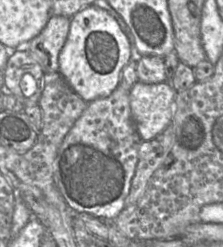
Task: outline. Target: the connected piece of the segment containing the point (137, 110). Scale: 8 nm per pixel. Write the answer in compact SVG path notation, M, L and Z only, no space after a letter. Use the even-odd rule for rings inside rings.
M137 81L129 93L131 116L142 141L149 141L172 123L175 95L177 91L167 81L146 84Z

